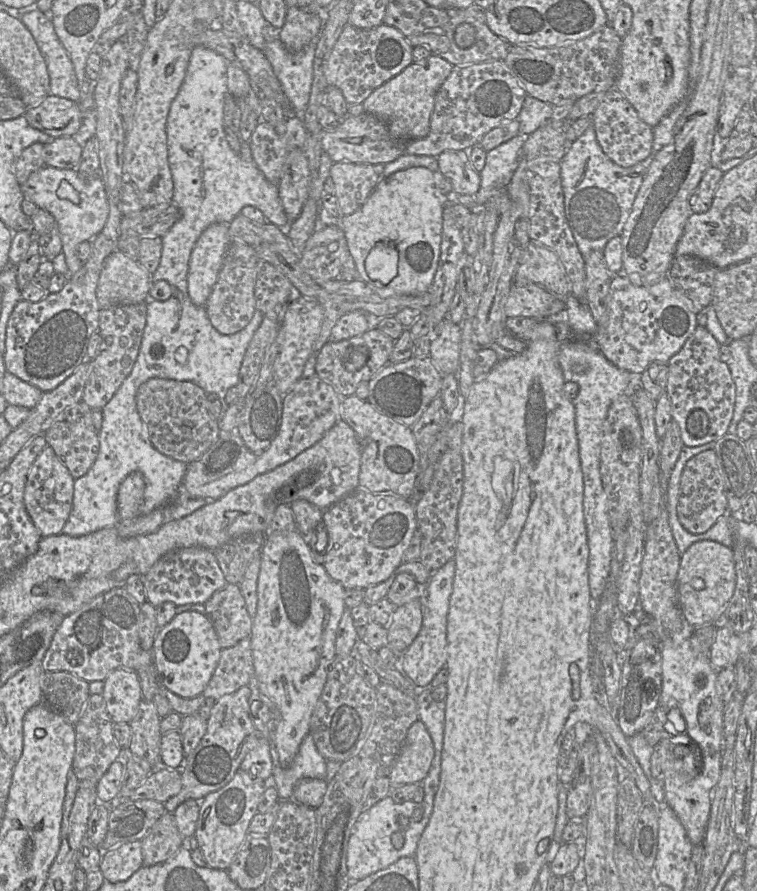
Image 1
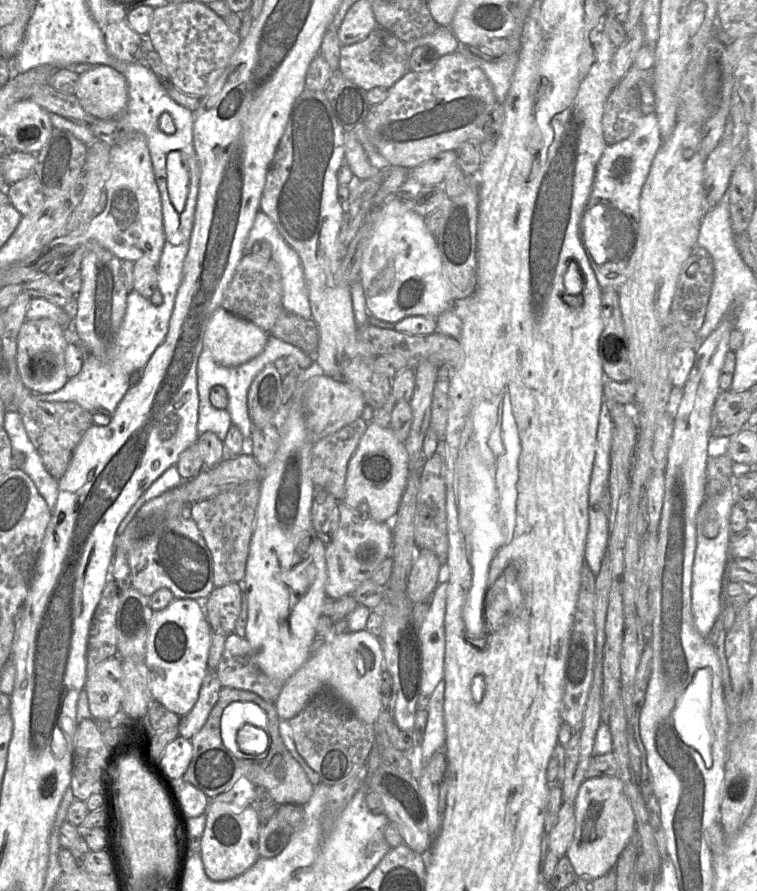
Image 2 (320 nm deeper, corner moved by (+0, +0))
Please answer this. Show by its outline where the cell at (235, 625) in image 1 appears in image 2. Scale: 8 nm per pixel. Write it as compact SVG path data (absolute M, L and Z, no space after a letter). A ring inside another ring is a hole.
M228 583L215 587L203 601L203 608L212 631L229 635L234 633L241 612L243 585Z

